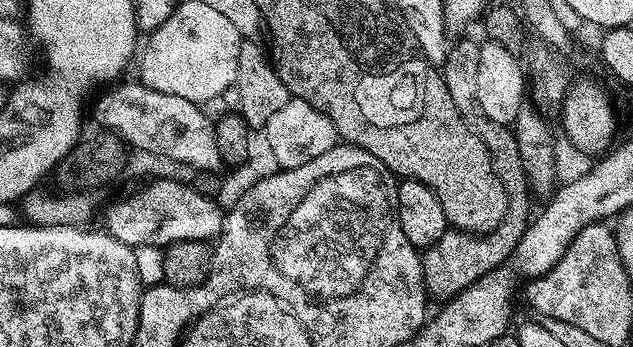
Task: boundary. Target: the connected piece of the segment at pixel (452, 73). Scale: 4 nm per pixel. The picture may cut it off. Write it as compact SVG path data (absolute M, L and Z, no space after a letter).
M465 38L462 42L454 41L449 48L449 55L443 67L443 77L447 84L447 92L451 92L451 101L455 103L455 108L459 108L459 112L463 116L463 120L470 126L470 128L477 133L483 140L483 144L489 149L489 154L493 157L493 169L501 175L504 179L505 191L507 196L511 199L509 210L505 214L502 222L495 227L494 230L489 231L488 234L473 234L468 230L460 230L458 228L446 229L444 236L433 246L428 247L424 251L421 260L421 275L425 277L425 289L430 295L433 294L440 300L448 300L455 294L461 294L471 284L475 284L479 279L486 278L489 274L500 271L500 266L510 257L514 257L517 245L521 242L522 236L525 235L526 228L529 227L531 221L531 213L529 214L529 182L525 179L527 176L526 167L521 164L521 157L517 155L519 152L519 144L517 137L514 136L512 129L507 126L500 126L495 124L495 120L491 120L483 112L483 108L479 108L479 56L481 55L481 42Z

